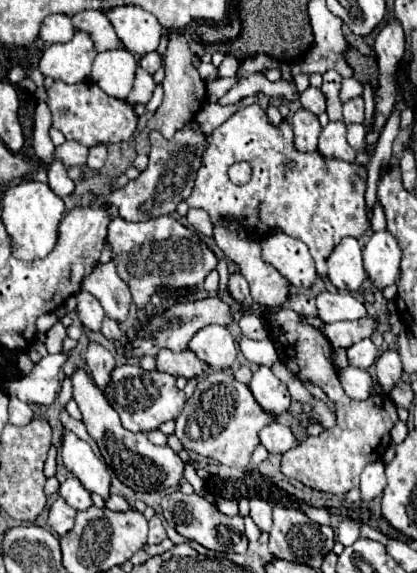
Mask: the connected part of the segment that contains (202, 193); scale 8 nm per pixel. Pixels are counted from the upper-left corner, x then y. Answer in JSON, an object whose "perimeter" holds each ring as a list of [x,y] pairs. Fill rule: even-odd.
{"perimeter":[[[252,104],[240,112],[236,112],[232,118],[228,118],[222,126],[218,126],[212,136],[208,138],[208,148],[202,154],[202,166],[196,172],[196,184],[192,194],[186,198],[190,208],[202,208],[208,212],[212,224],[220,224],[222,220],[234,220],[240,230],[244,230],[254,240],[268,238],[274,230],[284,232],[292,238],[302,240],[314,262],[318,276],[326,280],[326,258],[334,250],[334,246],[344,236],[360,238],[370,222],[368,222],[368,208],[364,200],[366,192],[366,168],[358,164],[350,164],[338,158],[324,158],[318,154],[318,150],[310,154],[302,154],[294,148],[294,134],[290,122],[282,120],[280,126],[274,126],[268,122],[266,112]],[[246,160],[252,166],[252,180],[244,186],[236,186],[228,178],[228,168],[238,162]]]}

